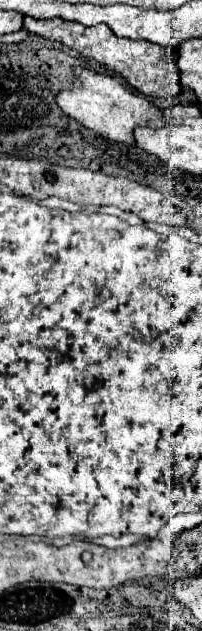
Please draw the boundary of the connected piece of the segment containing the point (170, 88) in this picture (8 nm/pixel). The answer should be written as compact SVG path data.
M25 16L25 26L27 32L37 34L41 38L57 40L65 44L67 48L79 52L85 58L91 58L99 64L105 64L109 70L121 74L135 90L147 94L147 96L159 96L159 98L173 98L181 92L179 84L179 68L177 68L177 52L171 48L163 48L159 44L151 44L145 40L127 40L127 38L117 38L111 28L97 24L95 28L87 28L79 22L67 22L61 18L51 18L51 20L35 20L31 16Z

